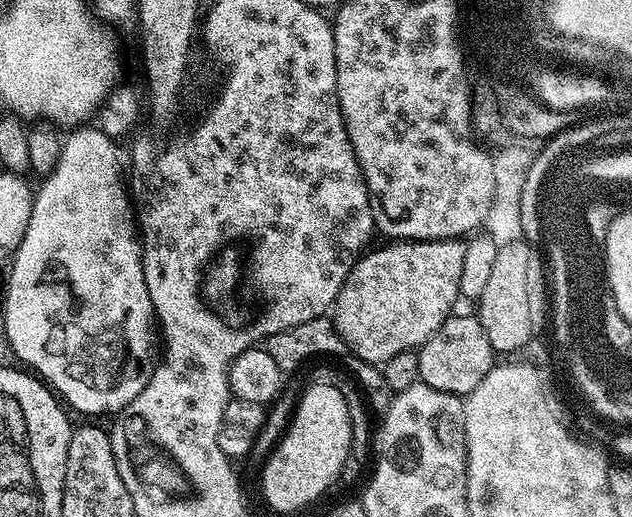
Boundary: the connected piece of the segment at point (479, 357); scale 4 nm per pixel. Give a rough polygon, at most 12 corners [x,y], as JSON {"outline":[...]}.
{"outline":[[477,316],[417,350],[421,384],[465,398],[496,364]]}

